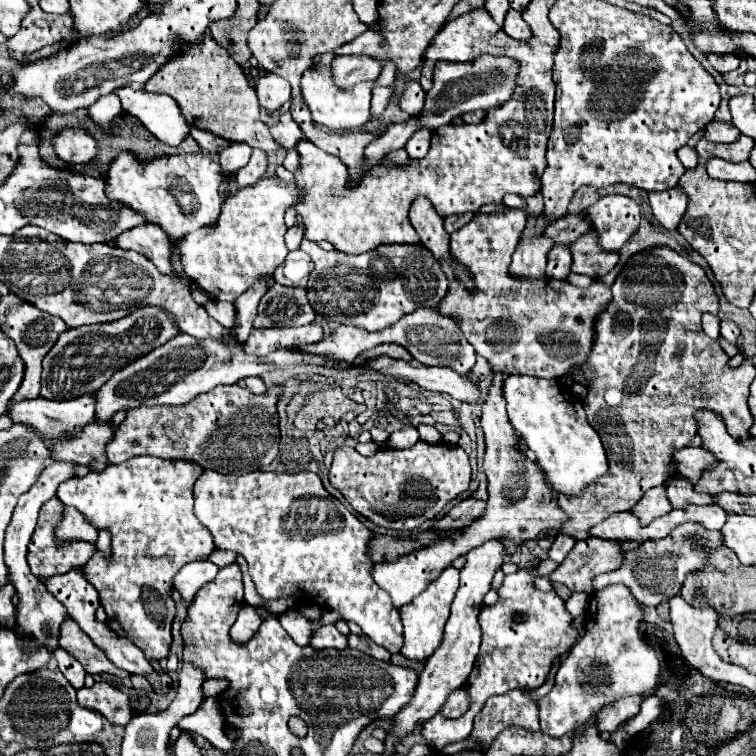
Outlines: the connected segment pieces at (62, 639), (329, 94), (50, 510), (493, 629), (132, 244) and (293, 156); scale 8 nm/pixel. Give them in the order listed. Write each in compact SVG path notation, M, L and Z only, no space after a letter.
M66 618L60 624L60 636L58 636L58 644L68 650L70 654L76 656L76 660L84 666L84 670L88 674L114 674L114 676L128 676L128 672L120 670L118 666L114 666L102 650L98 650L94 646L94 642L80 630L80 626L76 626L76 622L72 622L72 618Z
M312 66L302 74L300 82L302 100L308 106L312 120L316 124L322 124L326 128L338 130L338 128L360 128L370 118L370 98L372 98L372 84L360 82L360 86L352 86L348 90L340 90L332 82L330 66Z
M60 498L48 500L40 510L36 530L28 544L27 561L30 564L30 570L40 579L65 574L74 566L74 560L90 560L96 552L96 546L90 542L56 542L56 524L60 522L62 512L64 512L64 504L60 502Z
M528 570L508 574L504 582L512 582L512 596L502 596L496 604L482 608L478 615L482 630L480 652L476 664L468 676L466 692L470 696L470 708L458 720L436 714L422 726L426 744L442 750L448 744L468 738L472 732L472 720L490 696L506 694L516 688L538 688L544 684L552 660L570 650L578 642L578 632L570 626L572 616L566 612L564 602L556 592L540 592L532 586L534 576Z
M138 226L134 230L128 230L120 236L116 236L116 246L126 248L126 250L136 250L162 272L172 278L176 278L176 270L172 266L172 242L168 240L168 234L156 226Z
M295 148L289 149L284 159L283 165L290 172L295 173L300 166L300 157Z

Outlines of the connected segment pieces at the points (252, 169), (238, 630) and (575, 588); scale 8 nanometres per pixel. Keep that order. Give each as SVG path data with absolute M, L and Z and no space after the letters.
M254 148L254 150L252 150L252 158L250 158L250 162L248 162L244 168L240 168L240 170L236 172L238 186L242 188L242 186L248 186L248 184L258 182L258 180L264 176L264 172L266 172L266 164L268 164L268 156L266 156L266 152Z
M246 606L246 610L240 610L240 614L236 618L236 622L234 622L232 630L230 630L230 638L234 642L238 642L238 644L248 642L252 638L252 634L256 634L256 630L260 628L260 624L262 624L262 620L254 612L254 608Z
M600 538L578 540L562 564L548 576L552 582L566 584L572 592L590 592L590 580L596 574L614 570L622 562L618 542L604 542Z

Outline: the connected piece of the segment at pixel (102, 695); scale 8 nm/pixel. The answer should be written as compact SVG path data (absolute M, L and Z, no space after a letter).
M94 682L90 688L84 686L76 692L76 696L80 706L100 712L108 722L116 726L126 726L132 718L128 696L108 682Z

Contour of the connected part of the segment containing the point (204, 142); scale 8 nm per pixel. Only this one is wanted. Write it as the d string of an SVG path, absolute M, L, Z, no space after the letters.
M190 128L190 136L198 142L198 146L200 148L204 148L204 150L214 150L214 152L218 152L218 146L224 146L224 138L220 138L220 136L216 136L216 134L212 134L212 132L206 132L206 130L200 130L200 128Z

